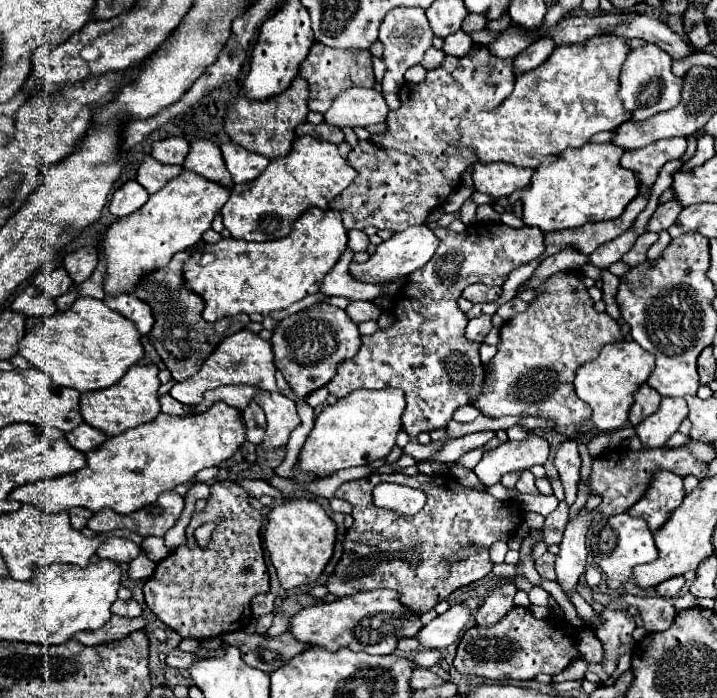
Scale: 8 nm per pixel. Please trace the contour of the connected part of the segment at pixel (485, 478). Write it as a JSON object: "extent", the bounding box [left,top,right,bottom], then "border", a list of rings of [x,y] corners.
{"extent":[472,434,550,486],"border":[[[530,434],[528,440],[522,442],[508,440],[492,450],[486,450],[472,472],[480,478],[482,484],[492,486],[500,482],[502,474],[506,472],[526,470],[534,464],[544,464],[548,460],[548,450],[550,444],[536,434]]]}

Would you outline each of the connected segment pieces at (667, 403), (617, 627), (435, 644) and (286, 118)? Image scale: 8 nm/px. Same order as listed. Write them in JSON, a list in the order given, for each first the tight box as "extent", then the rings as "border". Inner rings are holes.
[{"extent":[636,398,688,448],"border":[[[662,398],[658,412],[648,416],[636,428],[636,436],[644,448],[664,448],[686,416],[688,406],[684,398]]]},{"extent":[596,608,636,676],"border":[[[604,608],[600,614],[600,626],[596,628],[596,638],[604,646],[604,660],[602,666],[610,676],[616,670],[616,662],[622,654],[632,652],[634,638],[632,632],[636,628],[634,618],[626,610],[608,610]]]},{"extent":[418,604,472,650],"border":[[[456,604],[452,606],[448,612],[436,616],[430,624],[426,624],[420,632],[418,632],[418,642],[426,648],[436,648],[436,650],[444,650],[450,644],[456,642],[456,638],[460,636],[460,632],[464,630],[468,618],[470,618],[472,610]]]},{"extent":[224,76,310,160],"border":[[[298,76],[286,92],[282,92],[274,98],[262,100],[262,102],[248,100],[242,94],[236,96],[232,106],[228,108],[224,130],[242,148],[256,152],[256,154],[262,154],[268,160],[274,160],[274,158],[286,156],[290,152],[290,146],[296,136],[294,128],[298,124],[306,122],[308,112],[310,112],[308,110],[308,82]]]}]

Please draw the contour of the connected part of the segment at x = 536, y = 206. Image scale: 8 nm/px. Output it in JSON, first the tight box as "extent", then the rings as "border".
{"extent":[522,142,638,232],"border":[[[588,142],[576,150],[564,150],[558,156],[542,158],[534,172],[530,190],[522,194],[522,220],[526,226],[538,226],[542,232],[578,228],[588,222],[614,220],[638,196],[638,178],[620,166],[624,150],[618,146]]]}

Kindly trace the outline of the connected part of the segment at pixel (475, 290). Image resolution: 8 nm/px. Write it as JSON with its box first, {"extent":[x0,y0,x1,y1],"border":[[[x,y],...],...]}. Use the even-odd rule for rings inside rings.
{"extent":[462,284,502,302],"border":[[[472,284],[468,286],[462,296],[470,302],[496,302],[502,294],[502,288],[500,286],[486,286],[486,284]]]}

